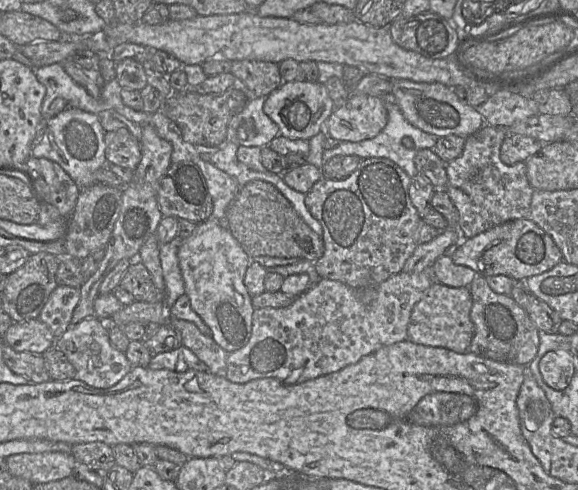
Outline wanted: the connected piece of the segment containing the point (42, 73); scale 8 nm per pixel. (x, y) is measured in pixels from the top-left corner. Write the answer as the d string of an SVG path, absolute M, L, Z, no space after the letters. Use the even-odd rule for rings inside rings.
M61 63L34 68L37 80L46 88L46 94L41 107L41 115L47 121L44 134L40 141L36 141L31 156L36 158L45 158L58 163L67 174L74 180L80 188L90 187L95 184L94 172L102 168L106 163L105 157L105 131L101 126L98 114L104 110L113 109L120 115L137 124L152 125L157 134L172 144L171 163L177 163L185 160L193 160L199 157L206 157L218 169L234 177L240 187L243 187L251 180L262 180L273 184L290 201L296 212L302 217L304 222L318 236L322 235L322 227L319 222L311 215L305 205L305 194L290 188L283 180L282 175L272 172L259 172L253 170L237 158L238 145L232 142L224 142L217 148L204 146L195 146L182 139L178 126L166 117L162 111L154 114L148 114L143 111L135 111L125 105L121 99L121 86L116 78L105 83L99 98L90 96L83 88L79 87L71 77L65 72ZM63 98L66 106L63 111L55 116L49 116L49 107L54 99Z

